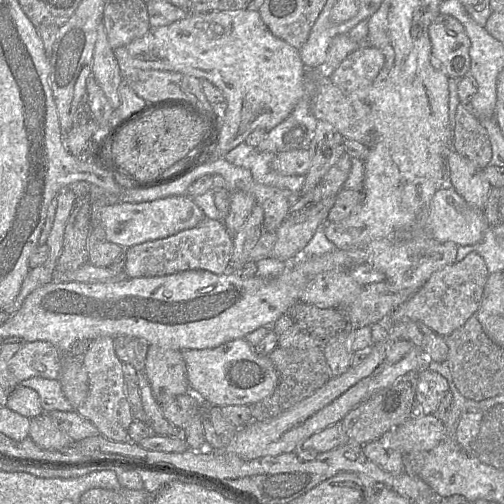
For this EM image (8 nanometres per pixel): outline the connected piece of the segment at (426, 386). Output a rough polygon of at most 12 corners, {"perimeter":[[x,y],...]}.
{"perimeter":[[430,369],[416,375],[416,412],[432,415],[449,392]]}

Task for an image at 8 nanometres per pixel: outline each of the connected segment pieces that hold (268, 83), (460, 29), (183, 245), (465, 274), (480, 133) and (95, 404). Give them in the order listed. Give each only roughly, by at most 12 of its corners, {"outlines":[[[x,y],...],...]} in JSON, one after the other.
{"outlines":[[[248,8],[190,13],[113,51],[123,78],[222,91],[214,152],[305,95],[299,50]],[[439,13],[429,26],[432,56],[465,77],[471,42],[461,22]],[[194,228],[125,249],[129,278],[229,271],[232,235]],[[469,253],[434,272],[407,302],[371,325],[373,343],[394,323],[442,337],[476,316],[489,273]],[[467,106],[457,108],[452,149],[480,169],[492,157],[489,137]],[[113,338],[92,340],[81,360],[86,399],[75,411],[114,442],[133,418]]]}

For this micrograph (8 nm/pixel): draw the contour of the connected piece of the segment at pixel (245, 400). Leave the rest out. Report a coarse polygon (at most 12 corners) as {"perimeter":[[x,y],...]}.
{"perimeter":[[243,338],[185,350],[189,391],[207,405],[249,406],[277,372]]}

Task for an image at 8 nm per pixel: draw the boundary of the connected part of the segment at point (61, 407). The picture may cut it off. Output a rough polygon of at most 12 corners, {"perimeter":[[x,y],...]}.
{"perimeter":[[33,377],[18,385],[38,393],[44,412],[74,411],[60,380]]}

